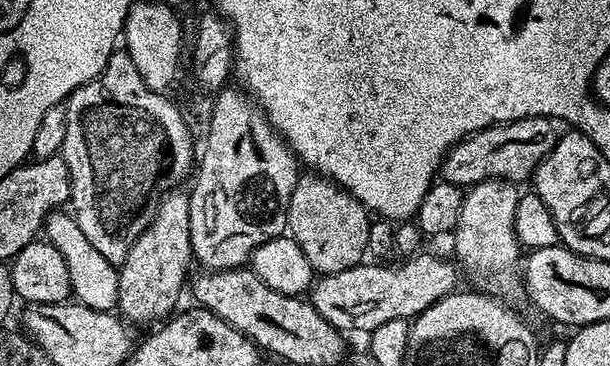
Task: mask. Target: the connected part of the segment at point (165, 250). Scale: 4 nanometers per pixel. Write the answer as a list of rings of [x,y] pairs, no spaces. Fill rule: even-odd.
[[[172,190],[161,204],[159,201],[155,205],[148,229],[134,242],[123,264],[119,265],[116,299],[119,315],[132,326],[155,325],[171,317],[177,311],[176,303],[179,302],[180,295],[186,292],[190,280],[188,267],[193,267],[193,264],[188,196],[180,193],[180,190]]]

